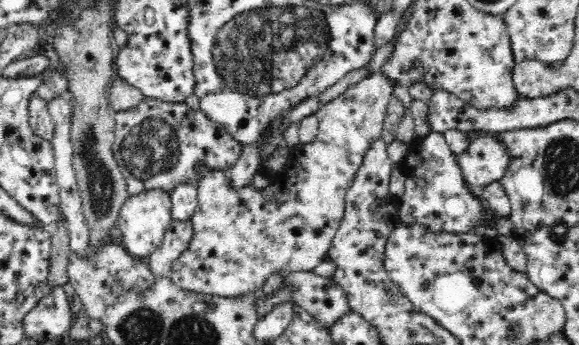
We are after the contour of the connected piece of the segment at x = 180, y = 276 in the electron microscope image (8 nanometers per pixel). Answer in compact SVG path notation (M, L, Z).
M380 71L375 72L375 74L370 74L355 85L350 85L343 94L328 103L320 105L314 112L318 120L318 133L315 140L307 144L300 143L294 151L290 151L286 166L283 170L277 175L272 174L268 176L272 180L272 186L267 191L261 193L257 192L257 189L253 189L253 182L245 189L235 191L235 189L229 187L229 180L225 170L213 170L213 173L209 173L206 169L199 169L200 182L196 184L198 188L198 206L193 217L190 219L191 225L193 226L193 236L191 237L191 242L189 242L187 250L173 263L169 274L172 283L186 291L226 297L227 295L237 296L255 290L260 292L263 284L265 284L265 280L273 274L285 276L289 271L313 271L321 261L326 259L327 250L329 250L329 246L331 246L331 242L333 242L333 238L335 238L339 222L343 219L343 214L345 212L345 190L351 186L351 182L353 182L353 178L355 178L355 174L357 174L356 170L361 166L363 153L366 151L371 141L374 141L377 137L381 137L386 106L388 105L391 95L393 95L393 85L391 85L387 75Z

